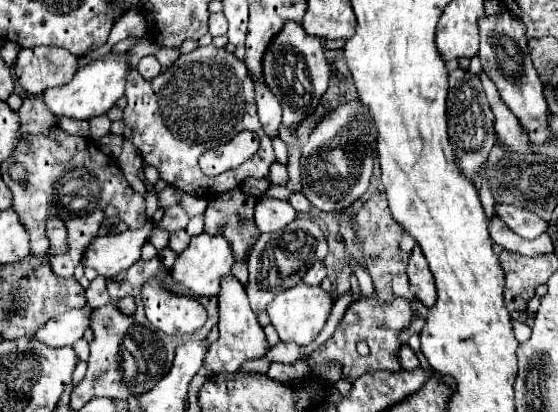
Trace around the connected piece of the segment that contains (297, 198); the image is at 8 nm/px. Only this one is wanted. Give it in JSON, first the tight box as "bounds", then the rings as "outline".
{"bounds":[289,192,311,214],"outline":[[[295,192],[289,196],[289,202],[293,204],[293,208],[301,214],[309,214],[311,212],[311,202],[301,194],[301,192]]]}

